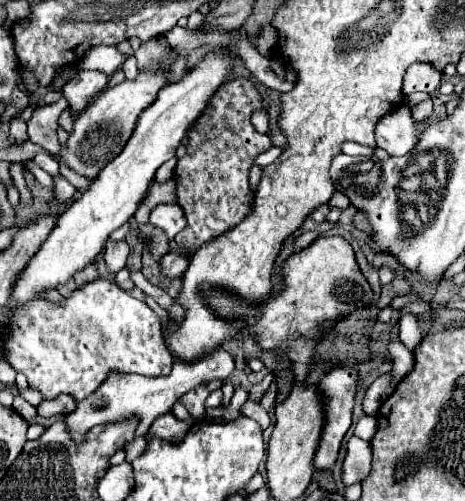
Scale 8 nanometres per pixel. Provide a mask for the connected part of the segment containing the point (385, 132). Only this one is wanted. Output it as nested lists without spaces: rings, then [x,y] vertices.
[[[402,106],[384,116],[376,128],[378,148],[386,150],[390,156],[406,156],[418,144],[418,128],[412,118],[410,108]]]

